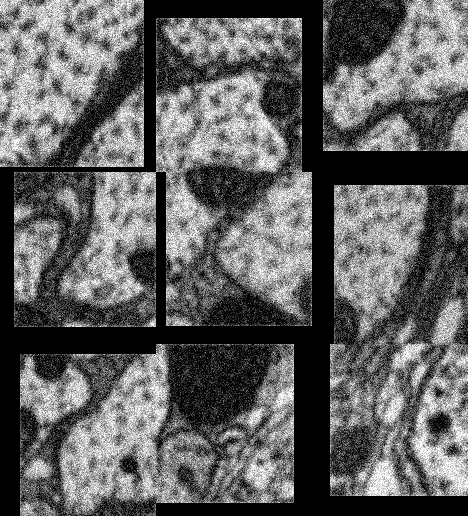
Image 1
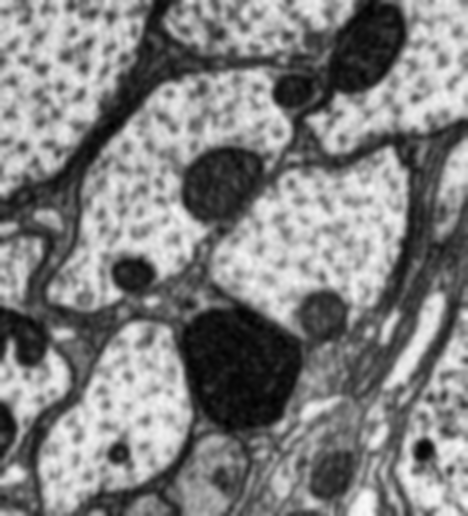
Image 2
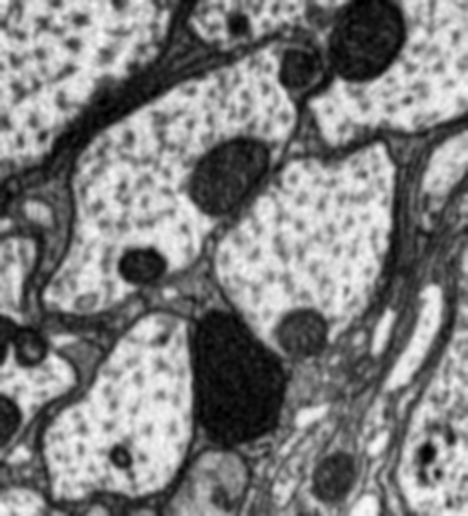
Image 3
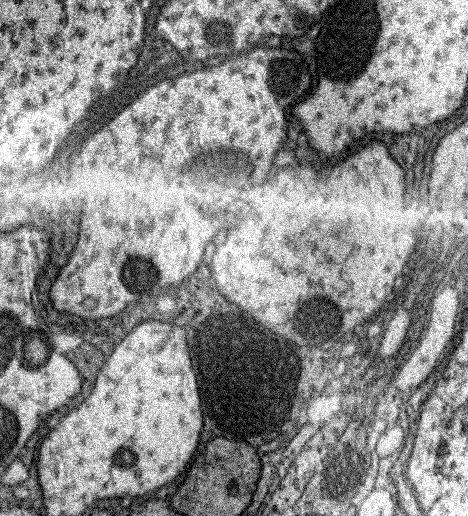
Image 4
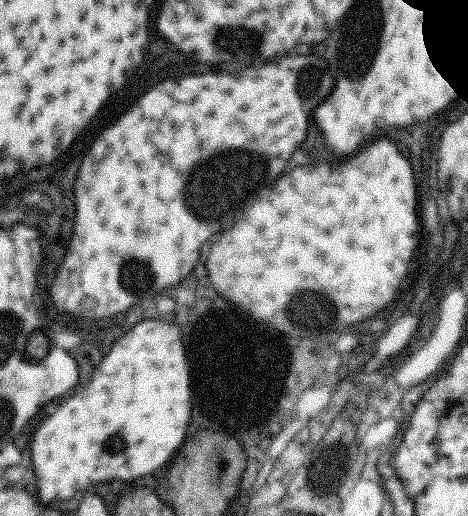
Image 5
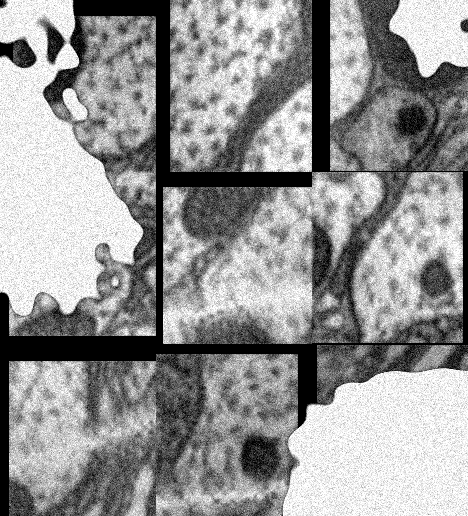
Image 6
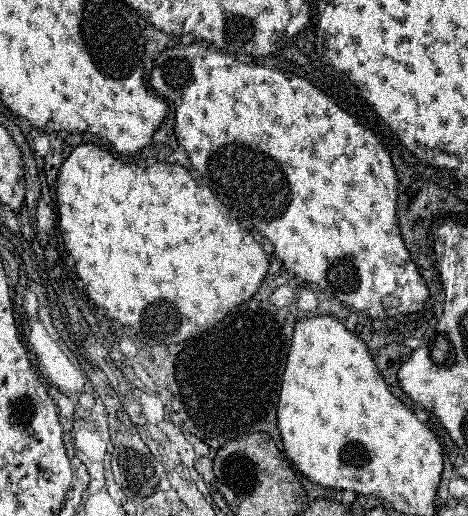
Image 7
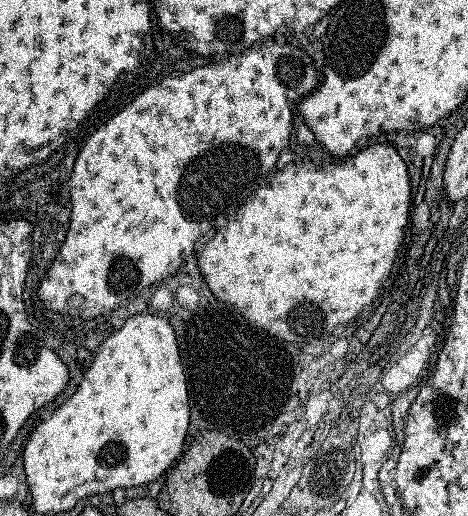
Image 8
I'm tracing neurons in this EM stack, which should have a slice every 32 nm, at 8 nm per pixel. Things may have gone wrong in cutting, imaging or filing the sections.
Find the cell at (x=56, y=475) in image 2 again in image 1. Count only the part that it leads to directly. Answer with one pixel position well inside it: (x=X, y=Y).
(x=140, y=441)

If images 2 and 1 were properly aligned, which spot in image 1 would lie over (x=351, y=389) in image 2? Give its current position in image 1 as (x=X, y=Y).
(x=361, y=365)

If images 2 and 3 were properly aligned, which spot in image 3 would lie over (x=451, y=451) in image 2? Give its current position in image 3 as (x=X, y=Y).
(x=452, y=455)

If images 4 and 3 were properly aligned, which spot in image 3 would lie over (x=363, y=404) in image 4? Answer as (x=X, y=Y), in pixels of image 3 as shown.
(x=350, y=409)

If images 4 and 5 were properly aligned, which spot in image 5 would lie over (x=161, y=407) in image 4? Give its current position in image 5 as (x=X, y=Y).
(x=153, y=400)

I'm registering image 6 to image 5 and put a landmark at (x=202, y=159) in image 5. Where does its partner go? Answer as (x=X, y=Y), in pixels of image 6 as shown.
(x=31, y=321)

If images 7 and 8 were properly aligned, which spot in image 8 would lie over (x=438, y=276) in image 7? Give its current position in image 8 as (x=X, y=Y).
(x=29, y=276)

